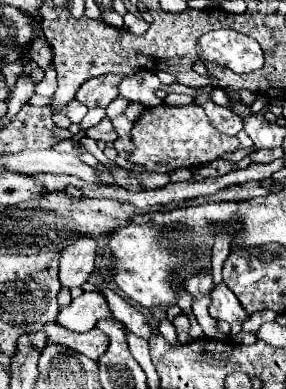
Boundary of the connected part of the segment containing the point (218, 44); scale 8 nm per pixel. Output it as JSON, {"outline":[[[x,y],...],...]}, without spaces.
{"outline":[[[230,29],[204,33],[198,41],[198,54],[203,61],[212,59],[234,73],[250,73],[264,67],[262,47],[252,37]]]}

